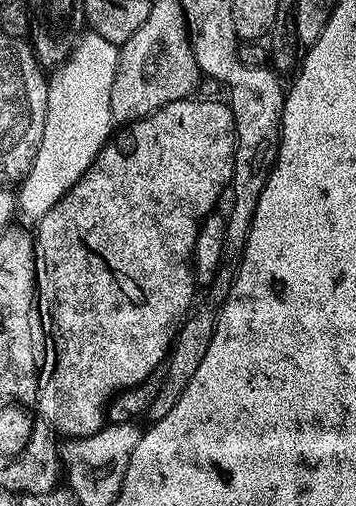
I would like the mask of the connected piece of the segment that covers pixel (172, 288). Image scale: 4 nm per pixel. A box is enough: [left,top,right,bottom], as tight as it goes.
[39,97,237,437]

